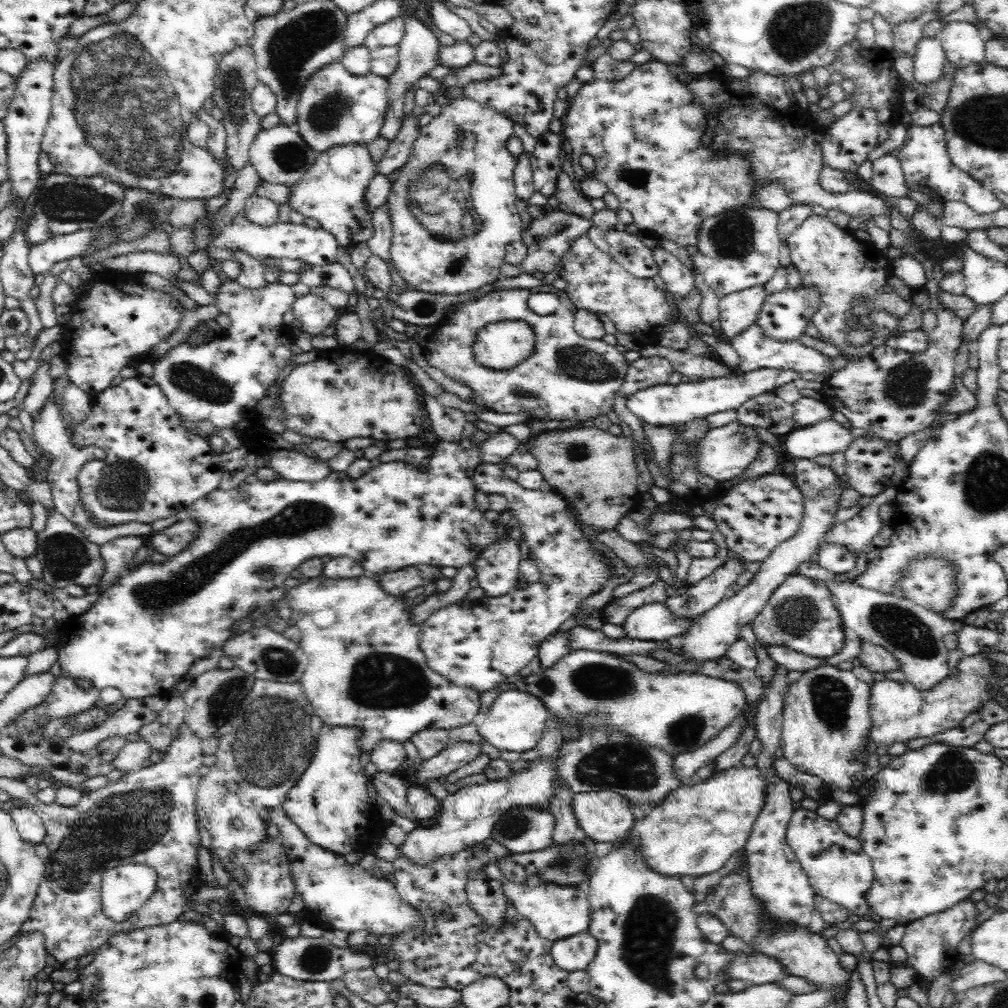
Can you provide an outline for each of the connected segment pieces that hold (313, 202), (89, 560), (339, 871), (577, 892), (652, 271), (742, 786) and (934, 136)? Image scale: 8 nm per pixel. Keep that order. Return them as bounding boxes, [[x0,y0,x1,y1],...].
[[288,146,375,248],[35,507,104,589],[267,806,424,936],[502,881,590,941],[587,226,658,278],[627,765,767,878],[898,123,1002,212]]

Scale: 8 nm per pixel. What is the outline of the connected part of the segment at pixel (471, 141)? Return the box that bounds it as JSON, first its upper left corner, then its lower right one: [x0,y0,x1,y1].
[387,97,523,296]

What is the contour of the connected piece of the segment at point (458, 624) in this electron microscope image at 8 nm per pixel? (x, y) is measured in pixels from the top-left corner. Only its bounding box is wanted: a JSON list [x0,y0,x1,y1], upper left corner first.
[419,460,610,696]

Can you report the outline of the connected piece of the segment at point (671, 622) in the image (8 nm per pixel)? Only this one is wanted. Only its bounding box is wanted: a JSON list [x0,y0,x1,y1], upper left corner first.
[621,604,700,641]

